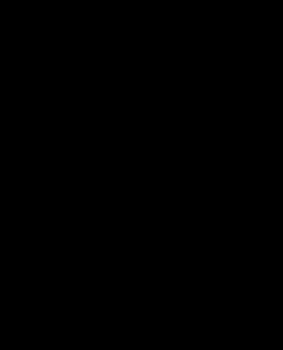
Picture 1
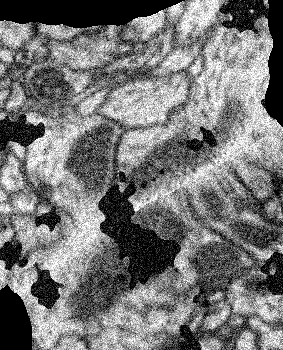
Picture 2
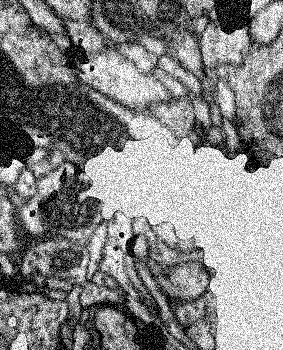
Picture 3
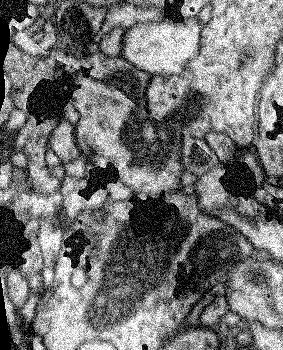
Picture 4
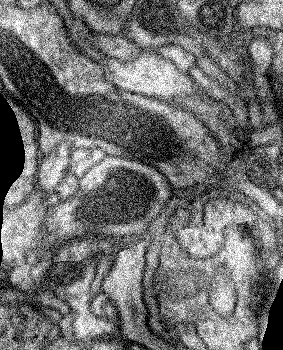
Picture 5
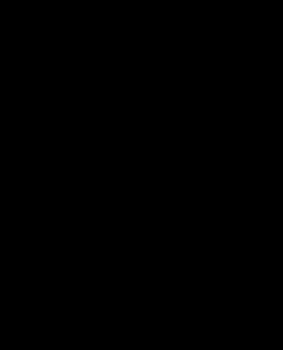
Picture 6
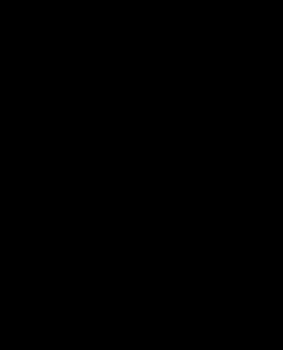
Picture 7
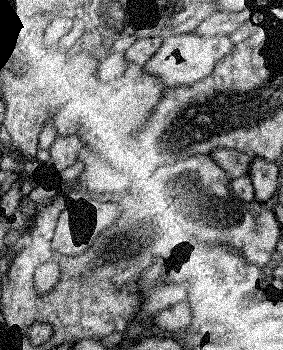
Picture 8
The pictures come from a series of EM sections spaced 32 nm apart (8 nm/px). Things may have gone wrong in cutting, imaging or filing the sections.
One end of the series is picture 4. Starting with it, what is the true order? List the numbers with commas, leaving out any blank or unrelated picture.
4, 2, 8, 5, 3

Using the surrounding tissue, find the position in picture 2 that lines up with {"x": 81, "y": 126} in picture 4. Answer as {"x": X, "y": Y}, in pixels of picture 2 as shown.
{"x": 28, "y": 159}

